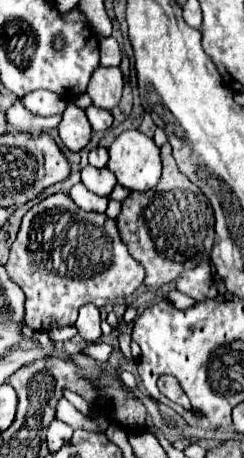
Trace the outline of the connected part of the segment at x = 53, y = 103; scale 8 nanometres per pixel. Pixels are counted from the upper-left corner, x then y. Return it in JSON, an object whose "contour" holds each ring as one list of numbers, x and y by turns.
{"contour":[[43,89,25,95,23,101,31,113,39,116,59,115,67,107,64,97,59,97,57,93,51,93,51,91,43,91]]}

